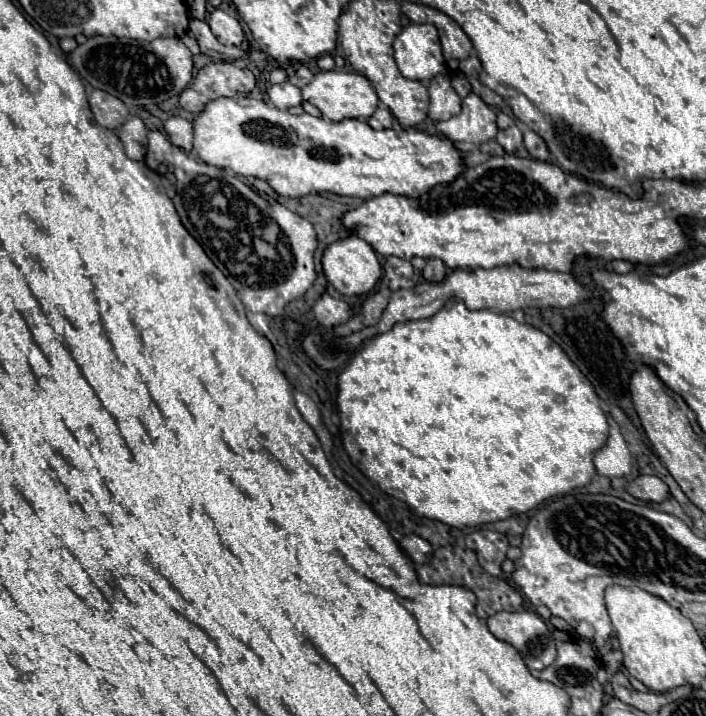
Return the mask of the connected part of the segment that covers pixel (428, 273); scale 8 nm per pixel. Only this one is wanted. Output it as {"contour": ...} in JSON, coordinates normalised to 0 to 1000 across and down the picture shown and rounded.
{"contour":[[[606,360],[598,383],[601,383],[601,388],[603,388],[606,394],[626,394],[626,391],[632,388],[632,372],[629,372],[629,366],[620,363],[620,360]]]}

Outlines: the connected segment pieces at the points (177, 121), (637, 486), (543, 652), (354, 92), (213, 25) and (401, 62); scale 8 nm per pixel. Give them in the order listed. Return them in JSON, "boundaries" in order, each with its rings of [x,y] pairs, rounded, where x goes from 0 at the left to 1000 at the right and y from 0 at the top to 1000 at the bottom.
{"boundaries":[[[[241,162],[232,170],[232,182],[241,193],[241,198],[252,207],[258,207],[261,212],[272,209],[272,173],[255,162]]],[[[904,665],[890,679],[890,687],[912,701],[941,701],[949,696],[946,679],[932,665]]],[[[703,855],[691,863],[691,880],[725,899],[756,939],[771,936],[788,919],[782,883],[759,855]]],[[[467,98],[467,101],[450,101],[439,117],[428,123],[428,140],[445,145],[456,162],[467,165],[470,170],[482,170],[490,165],[507,165],[507,168],[521,168],[530,154],[535,151],[535,134],[527,123],[527,117],[504,101],[482,101],[482,98]]],[[[306,11],[297,25],[295,25],[295,36],[297,42],[303,45],[303,50],[309,53],[309,59],[320,61],[320,64],[340,64],[343,56],[346,56],[346,45],[343,45],[343,36],[334,25],[323,22],[317,14]]],[[[578,34],[558,56],[558,84],[572,109],[606,112],[632,101],[620,45],[612,34]]]]}

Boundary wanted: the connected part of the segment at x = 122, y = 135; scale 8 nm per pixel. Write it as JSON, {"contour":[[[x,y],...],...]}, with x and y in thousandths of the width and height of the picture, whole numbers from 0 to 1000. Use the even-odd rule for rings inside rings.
{"contour":[[[184,165],[178,173],[173,173],[173,179],[167,182],[167,193],[173,196],[176,212],[181,221],[204,223],[207,201],[210,201],[207,187],[210,187],[210,179],[198,165]]]}

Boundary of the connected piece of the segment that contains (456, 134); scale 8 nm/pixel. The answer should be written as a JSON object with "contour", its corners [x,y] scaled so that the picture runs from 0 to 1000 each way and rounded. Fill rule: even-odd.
{"contour":[[[663,131],[654,140],[654,156],[640,162],[632,170],[620,170],[620,179],[640,196],[640,198],[669,198],[683,201],[703,190],[701,156],[683,142],[674,131]]]}

